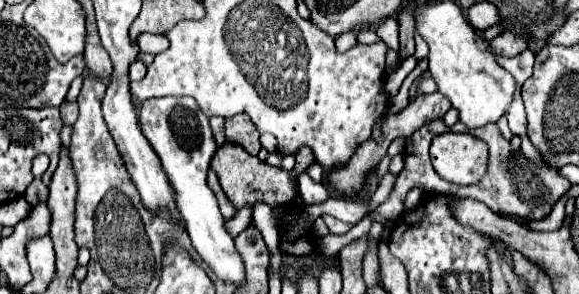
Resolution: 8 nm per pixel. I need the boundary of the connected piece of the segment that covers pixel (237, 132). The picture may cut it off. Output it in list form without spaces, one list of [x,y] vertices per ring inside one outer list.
[[[235,115],[235,117],[227,119],[227,123],[225,123],[225,141],[241,145],[251,155],[259,153],[259,149],[261,149],[259,131],[253,125],[253,121],[249,119],[249,115]]]

